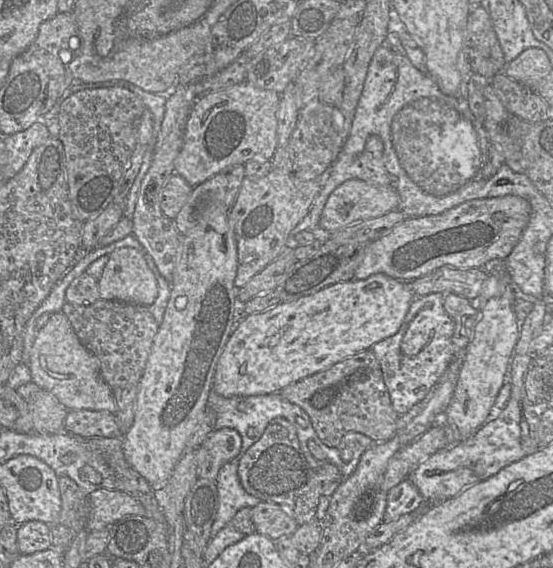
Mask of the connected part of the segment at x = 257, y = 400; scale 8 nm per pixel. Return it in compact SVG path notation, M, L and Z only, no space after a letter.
M211 390L208 396L207 406L215 413L215 430L220 428L231 428L240 434L242 440L242 452L249 448L261 436L272 419L281 417L290 422L295 428L301 450L310 466L317 467L321 461L317 460L310 452L307 446L308 440L313 440L314 443L322 448L325 454L340 453L336 447L328 446L319 439L312 427L309 417L306 416L307 413L301 407L283 399L278 393L222 397Z

